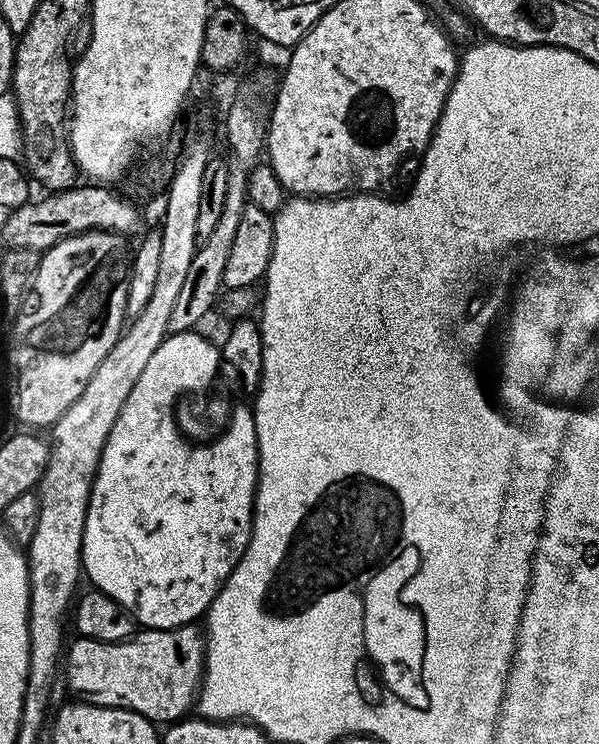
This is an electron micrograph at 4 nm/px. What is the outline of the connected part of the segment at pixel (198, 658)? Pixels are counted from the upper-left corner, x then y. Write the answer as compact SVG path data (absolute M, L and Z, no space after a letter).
M195 623L181 628L144 628L118 642L98 642L85 636L76 638L66 648L66 659L62 664L62 676L68 679L68 688L77 701L85 704L100 704L104 708L125 708L157 726L174 724L185 719L193 711L204 679L204 649L206 636L196 629Z

